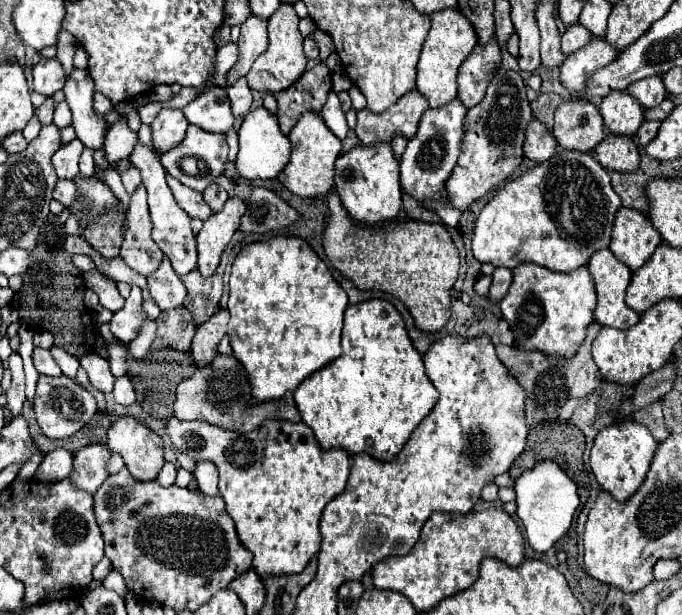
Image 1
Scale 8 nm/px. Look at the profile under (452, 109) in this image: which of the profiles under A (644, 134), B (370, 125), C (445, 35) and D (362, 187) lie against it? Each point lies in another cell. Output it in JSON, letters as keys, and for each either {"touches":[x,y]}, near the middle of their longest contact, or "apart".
{"A":"apart","B":{"touches":[418,123]},"C":{"touches":[443,104]},"D":{"touches":[399,177]}}

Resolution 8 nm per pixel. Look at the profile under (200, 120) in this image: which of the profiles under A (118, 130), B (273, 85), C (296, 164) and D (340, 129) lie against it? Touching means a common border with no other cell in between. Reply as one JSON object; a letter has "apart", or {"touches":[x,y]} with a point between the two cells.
{"A":"apart","B":"apart","C":"apart","D":"apart"}

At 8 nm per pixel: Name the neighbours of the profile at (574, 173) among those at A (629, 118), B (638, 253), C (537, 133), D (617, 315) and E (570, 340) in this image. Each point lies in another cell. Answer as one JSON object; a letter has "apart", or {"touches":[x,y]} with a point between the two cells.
{"A":"apart","B":{"touches":[612,226]},"C":{"touches":[546,159]},"D":{"touches":[596,251]},"E":{"touches":[548,267]}}

